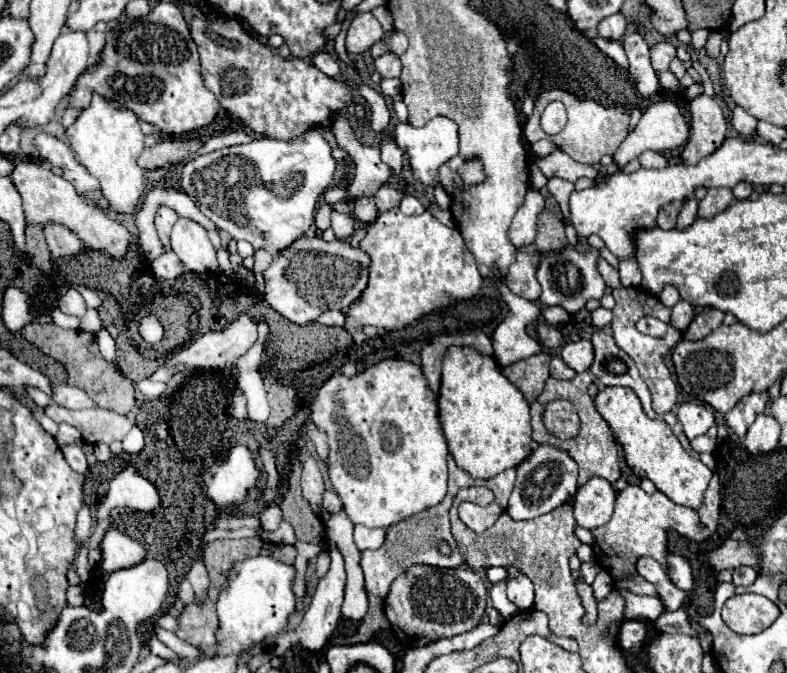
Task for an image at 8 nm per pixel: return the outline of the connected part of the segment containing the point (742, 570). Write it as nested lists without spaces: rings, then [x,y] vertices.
[[[738,567],[734,569],[734,583],[736,585],[752,585],[756,581],[758,571],[754,567]]]

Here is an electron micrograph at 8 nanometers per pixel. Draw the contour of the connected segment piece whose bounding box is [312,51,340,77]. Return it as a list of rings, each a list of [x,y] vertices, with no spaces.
[[[318,51],[312,61],[314,61],[314,65],[316,65],[322,73],[326,73],[328,77],[340,77],[340,71],[338,71],[338,69],[334,71],[334,65],[338,65],[338,63],[336,63],[326,51]]]

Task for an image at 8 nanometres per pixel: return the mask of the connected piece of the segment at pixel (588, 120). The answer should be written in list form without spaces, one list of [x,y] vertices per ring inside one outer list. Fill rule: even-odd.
[[[550,89],[550,91],[544,91],[536,105],[534,105],[534,113],[532,117],[526,121],[524,125],[524,135],[526,135],[526,141],[528,143],[536,143],[540,139],[550,139],[552,143],[556,143],[556,147],[564,153],[568,153],[574,161],[580,161],[580,163],[592,163],[596,169],[600,169],[600,157],[602,155],[610,155],[618,149],[618,145],[626,139],[628,135],[628,121],[630,121],[630,115],[624,111],[624,107],[616,105],[616,107],[602,107],[600,103],[592,101],[592,99],[576,99],[572,93],[568,91],[560,91],[560,89]],[[552,101],[562,101],[564,107],[566,107],[566,113],[568,113],[568,123],[566,127],[558,133],[558,135],[552,135],[548,137],[542,127],[540,127],[540,115],[544,111],[544,107]]]

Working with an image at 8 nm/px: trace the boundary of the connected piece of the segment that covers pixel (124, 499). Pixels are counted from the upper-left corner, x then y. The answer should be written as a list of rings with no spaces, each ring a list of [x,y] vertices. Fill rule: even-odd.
[[[126,465],[110,481],[110,491],[96,511],[96,521],[104,521],[114,507],[132,507],[139,511],[154,511],[160,505],[156,487],[146,481],[132,465]]]

